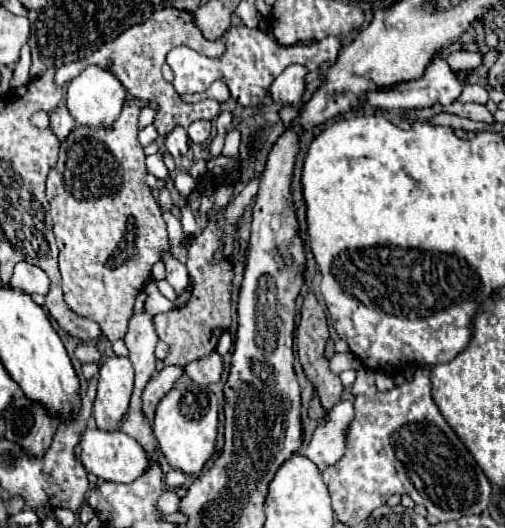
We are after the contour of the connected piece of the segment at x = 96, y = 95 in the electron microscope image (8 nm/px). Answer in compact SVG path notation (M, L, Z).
M88 65L74 81L70 81L66 91L66 105L76 119L78 125L90 125L90 127L108 127L118 119L122 111L122 103L126 99L126 89L122 87L120 79L98 65Z

